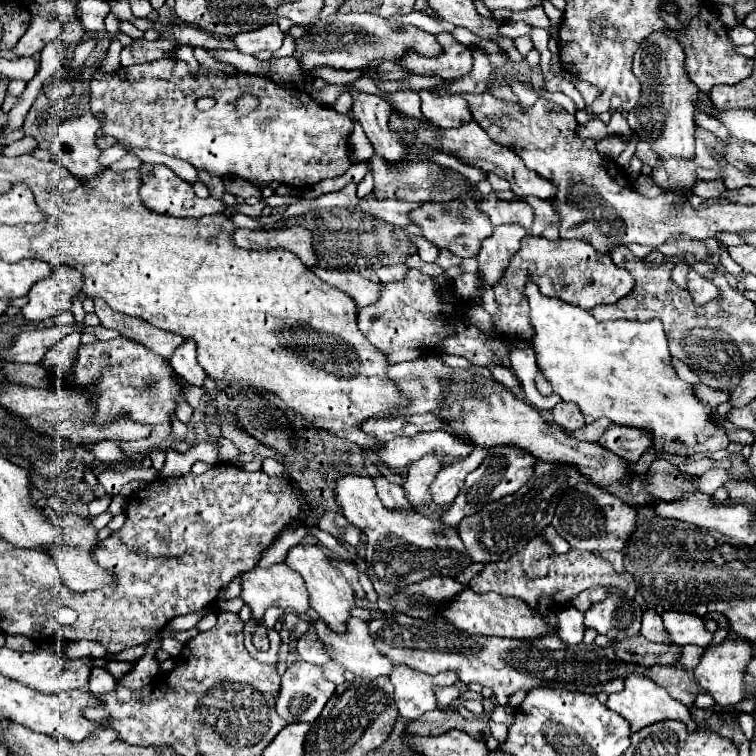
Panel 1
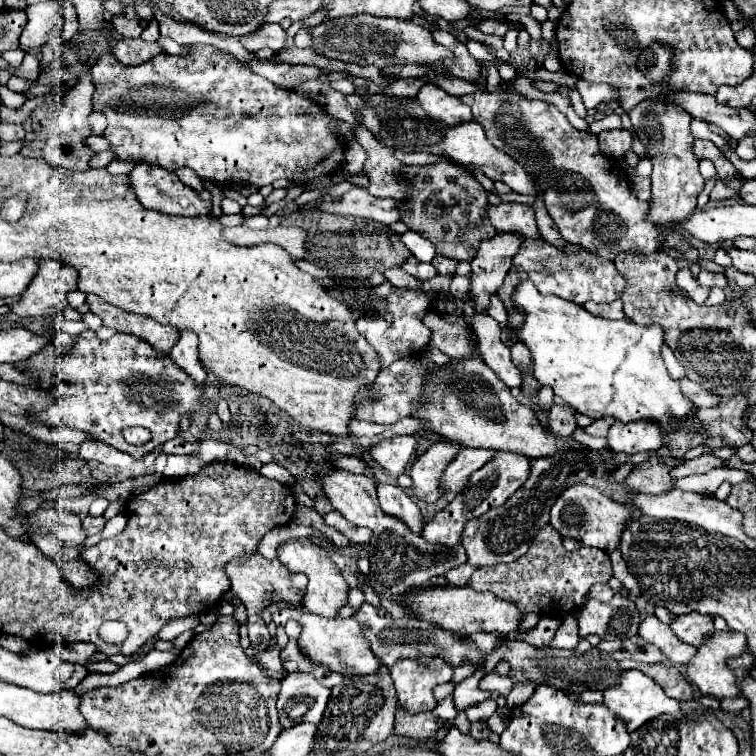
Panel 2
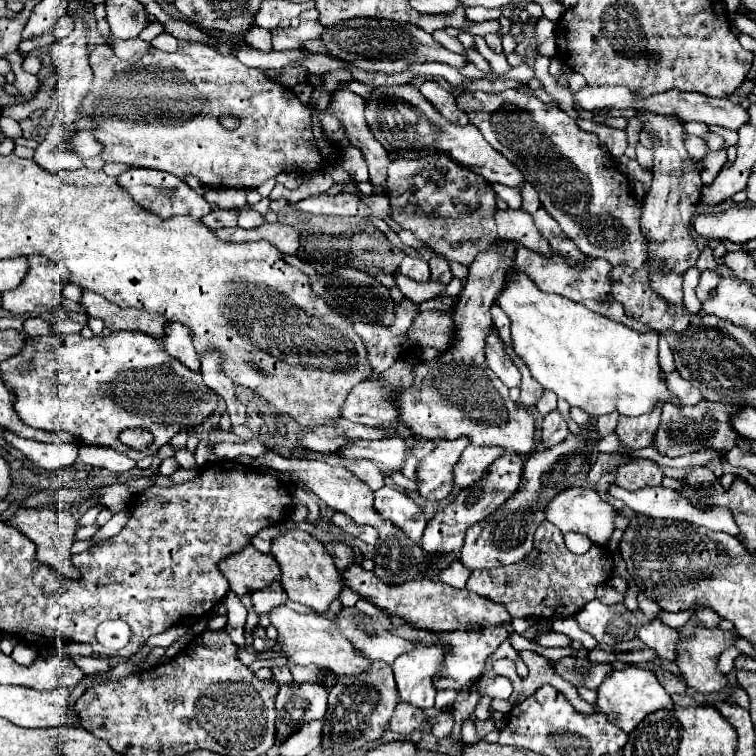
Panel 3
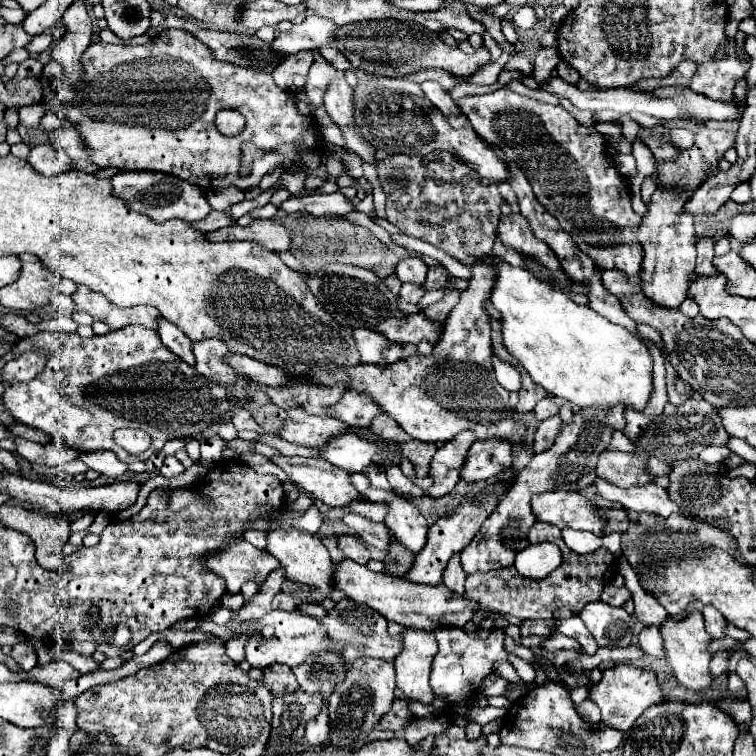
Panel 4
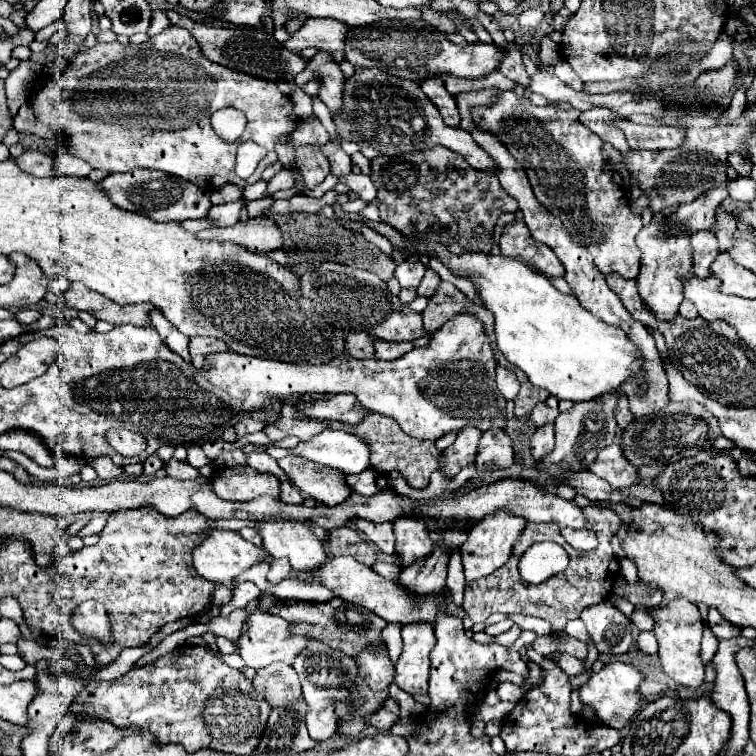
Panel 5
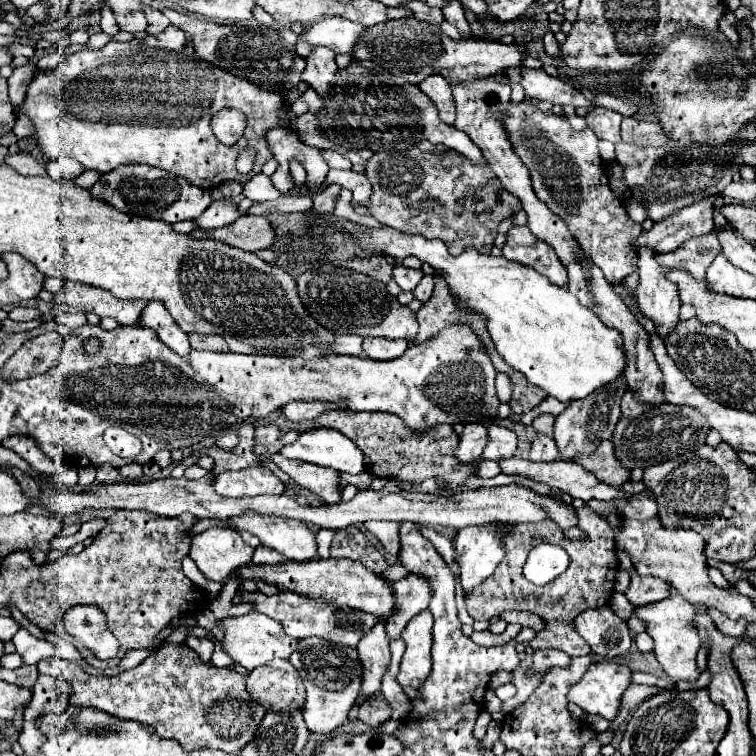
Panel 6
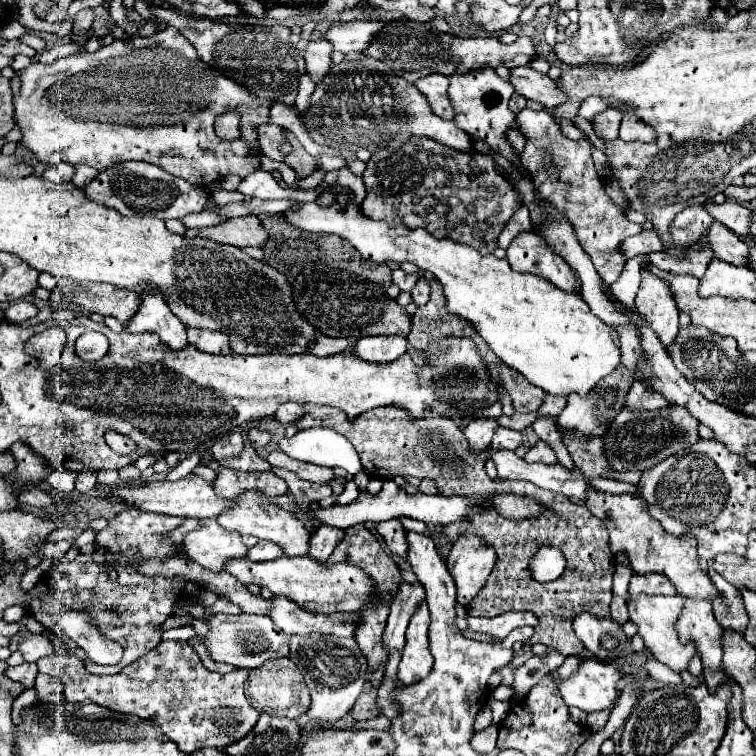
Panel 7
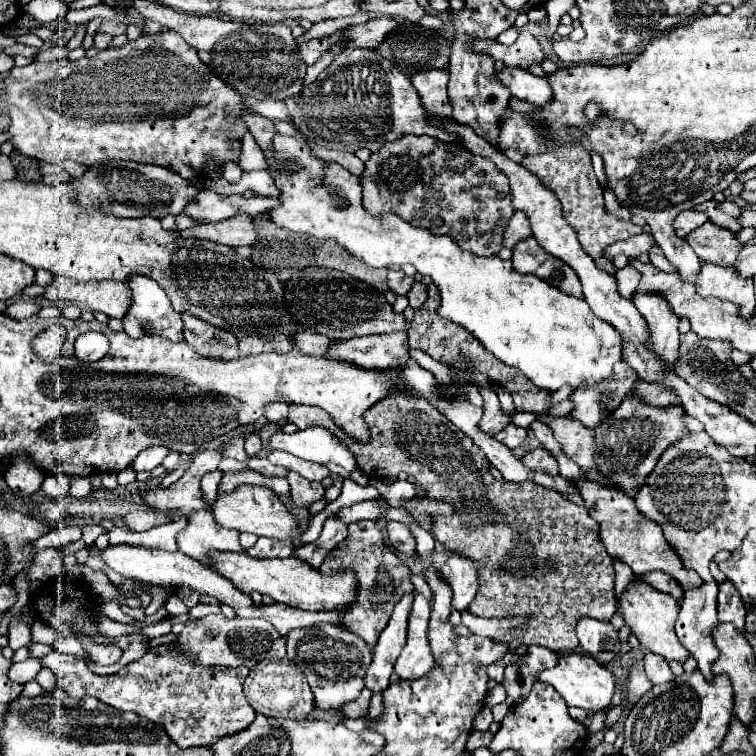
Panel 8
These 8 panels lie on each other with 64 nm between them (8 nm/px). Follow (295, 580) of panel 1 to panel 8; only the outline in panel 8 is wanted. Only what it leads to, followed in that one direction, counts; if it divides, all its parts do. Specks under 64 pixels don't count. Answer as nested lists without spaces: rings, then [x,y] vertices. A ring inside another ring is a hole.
[[[192,512],[188,524],[182,532],[176,534],[178,550],[204,562],[206,550],[240,550],[238,532],[220,528],[210,512]]]

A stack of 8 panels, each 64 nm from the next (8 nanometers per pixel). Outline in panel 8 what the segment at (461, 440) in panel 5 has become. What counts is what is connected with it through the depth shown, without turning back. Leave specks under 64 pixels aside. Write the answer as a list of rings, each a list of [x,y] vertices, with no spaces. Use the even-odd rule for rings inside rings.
[[[480,386],[478,388],[482,398],[484,398],[484,416],[480,420],[480,428],[484,432],[488,432],[490,436],[494,436],[496,432],[502,432],[510,422],[512,422],[512,416],[514,412],[504,412],[500,402],[498,402],[498,396],[494,390],[490,388],[484,388]]]

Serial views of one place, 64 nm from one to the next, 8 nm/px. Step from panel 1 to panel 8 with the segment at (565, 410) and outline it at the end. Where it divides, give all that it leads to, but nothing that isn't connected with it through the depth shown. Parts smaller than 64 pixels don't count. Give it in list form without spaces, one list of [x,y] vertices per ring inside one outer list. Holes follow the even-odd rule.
[[[536,448],[536,450],[528,452],[522,458],[522,462],[524,462],[526,468],[540,468],[544,472],[552,472],[552,476],[556,476],[556,472],[558,472],[558,462],[544,448]]]

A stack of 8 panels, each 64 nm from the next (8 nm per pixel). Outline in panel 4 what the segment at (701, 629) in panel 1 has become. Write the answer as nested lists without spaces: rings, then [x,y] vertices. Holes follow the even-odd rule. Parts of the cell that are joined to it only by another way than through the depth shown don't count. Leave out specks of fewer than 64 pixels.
[[[704,608],[702,614],[704,614],[704,620],[706,620],[708,634],[712,638],[724,638],[726,636],[726,620],[724,620],[724,616],[720,616],[716,612],[716,608]]]

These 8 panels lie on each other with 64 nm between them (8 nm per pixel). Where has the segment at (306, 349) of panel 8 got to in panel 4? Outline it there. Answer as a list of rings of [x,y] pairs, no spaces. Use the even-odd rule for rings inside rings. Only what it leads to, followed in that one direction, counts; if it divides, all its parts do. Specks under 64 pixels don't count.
[[[364,328],[356,330],[356,348],[360,354],[362,362],[368,364],[380,364],[384,366],[384,358],[382,358],[382,348],[388,346],[388,338],[378,334],[378,332],[368,332]]]

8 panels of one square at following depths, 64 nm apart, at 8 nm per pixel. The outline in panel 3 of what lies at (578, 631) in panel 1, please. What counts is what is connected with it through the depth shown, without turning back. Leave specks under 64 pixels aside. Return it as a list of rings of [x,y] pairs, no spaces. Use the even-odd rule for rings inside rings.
[[[548,632],[548,634],[542,634],[540,640],[534,640],[536,644],[540,646],[546,646],[546,648],[556,648],[556,646],[570,646],[570,638],[566,634],[558,634],[558,632]]]

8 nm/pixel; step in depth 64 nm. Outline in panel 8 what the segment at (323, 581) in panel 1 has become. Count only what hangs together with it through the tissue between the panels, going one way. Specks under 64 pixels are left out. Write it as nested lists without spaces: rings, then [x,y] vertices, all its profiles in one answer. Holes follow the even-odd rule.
[[[244,484],[244,486],[238,486],[234,492],[222,492],[216,496],[212,514],[214,514],[216,522],[224,528],[234,528],[238,532],[250,532],[256,536],[278,538],[278,540],[292,538],[294,546],[300,546],[300,542],[298,542],[300,534],[296,532],[298,522],[294,520],[290,510],[284,506],[284,502],[274,492],[268,492],[268,488]]]

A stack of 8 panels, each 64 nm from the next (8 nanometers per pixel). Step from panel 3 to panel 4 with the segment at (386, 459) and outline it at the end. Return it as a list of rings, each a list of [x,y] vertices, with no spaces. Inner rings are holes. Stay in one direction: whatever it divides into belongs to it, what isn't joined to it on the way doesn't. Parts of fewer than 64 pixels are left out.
[[[346,432],[344,436],[330,438],[328,444],[324,444],[324,448],[320,448],[318,452],[326,462],[346,470],[348,474],[362,472],[370,466],[370,462],[386,458],[386,450],[382,450],[382,446],[350,432]]]

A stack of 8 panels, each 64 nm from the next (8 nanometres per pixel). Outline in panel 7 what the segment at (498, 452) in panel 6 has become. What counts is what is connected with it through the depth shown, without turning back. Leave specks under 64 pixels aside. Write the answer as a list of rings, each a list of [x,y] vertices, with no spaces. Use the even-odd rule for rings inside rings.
[[[500,426],[492,438],[494,448],[506,448],[506,450],[516,450],[524,442],[524,434],[506,426]]]

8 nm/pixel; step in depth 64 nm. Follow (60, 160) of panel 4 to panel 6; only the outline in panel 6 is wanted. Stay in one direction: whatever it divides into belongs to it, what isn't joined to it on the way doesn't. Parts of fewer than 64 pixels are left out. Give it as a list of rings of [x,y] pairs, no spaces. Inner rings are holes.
[[[30,154],[6,156],[4,162],[22,176],[46,176],[46,166],[42,162],[38,162],[38,160],[34,160]]]

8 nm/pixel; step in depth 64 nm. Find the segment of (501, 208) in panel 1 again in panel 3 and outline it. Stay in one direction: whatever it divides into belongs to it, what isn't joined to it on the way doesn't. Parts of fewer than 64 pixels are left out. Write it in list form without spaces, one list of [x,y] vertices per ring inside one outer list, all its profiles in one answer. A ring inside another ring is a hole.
[[[498,210],[496,212],[496,224],[498,224],[498,238],[514,242],[524,248],[532,248],[534,252],[540,252],[540,256],[554,256],[550,244],[540,236],[536,230],[532,216],[522,210]]]

